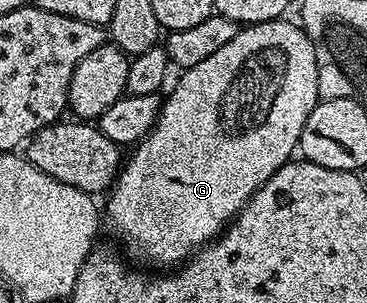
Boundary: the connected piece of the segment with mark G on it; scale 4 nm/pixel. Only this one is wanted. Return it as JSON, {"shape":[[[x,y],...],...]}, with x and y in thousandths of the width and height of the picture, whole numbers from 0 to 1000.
{"shape":[[[752,66],[744,73],[689,73],[665,83],[624,132],[624,145],[610,145],[580,185],[548,198],[548,211],[526,211],[526,224],[496,234],[485,251],[488,274],[466,297],[458,323],[441,327],[433,353],[433,399],[401,452],[390,455],[343,512],[341,531],[324,551],[324,578],[313,584],[313,607],[302,617],[292,653],[292,693],[286,680],[286,733],[302,743],[302,759],[346,809],[346,825],[381,865],[376,875],[433,878],[422,884],[477,884],[510,861],[537,818],[550,818],[569,799],[586,795],[635,723],[668,686],[668,673],[684,657],[725,601],[768,554],[779,535],[796,531],[807,505],[815,452],[826,432],[831,396],[842,396],[842,370],[875,330],[864,304],[864,238],[875,215],[875,191],[858,182],[861,142],[826,96],[823,83],[801,69]]]}

